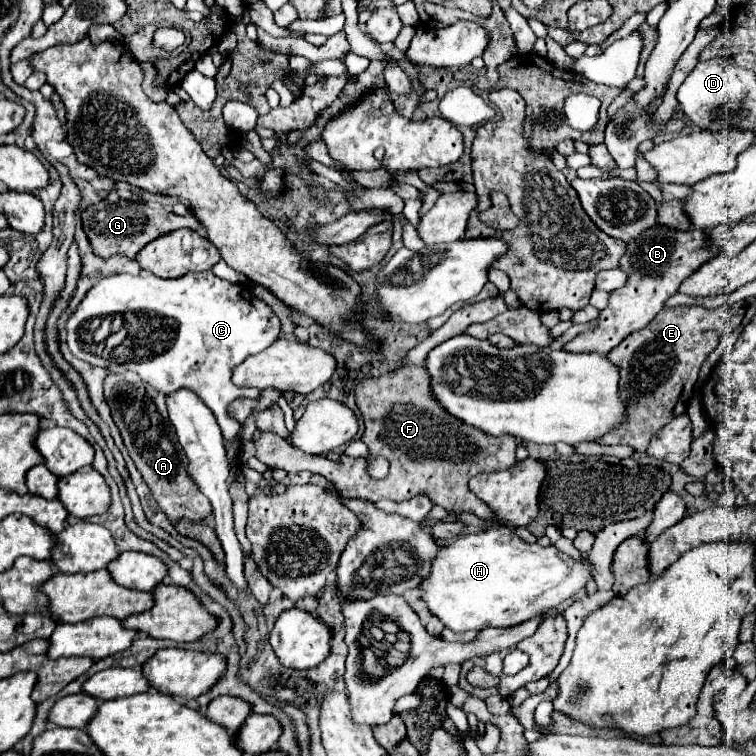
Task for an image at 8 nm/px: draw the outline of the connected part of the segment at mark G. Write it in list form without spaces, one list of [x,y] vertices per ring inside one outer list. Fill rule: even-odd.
[[[101,201],[101,203],[85,207],[81,217],[83,217],[83,229],[91,241],[91,247],[101,257],[111,257],[115,253],[135,257],[147,243],[151,243],[153,239],[159,239],[171,231],[177,231],[177,229],[191,229],[197,233],[203,231],[203,225],[197,221],[195,215],[179,217],[173,211],[165,211],[163,207],[149,207],[149,205],[133,203],[133,201],[129,201],[129,203]]]

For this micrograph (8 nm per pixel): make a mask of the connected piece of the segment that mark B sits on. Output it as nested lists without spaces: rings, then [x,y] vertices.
[[[659,223],[653,229],[643,231],[637,239],[627,243],[625,255],[619,259],[619,269],[627,273],[627,283],[621,289],[611,291],[609,307],[599,313],[599,325],[593,331],[581,333],[563,349],[567,351],[597,351],[607,355],[617,347],[627,335],[643,329],[665,305],[665,301],[677,293],[679,285],[695,273],[703,263],[713,259],[719,253],[717,247],[709,247],[709,235],[701,229],[679,231],[663,227]]]

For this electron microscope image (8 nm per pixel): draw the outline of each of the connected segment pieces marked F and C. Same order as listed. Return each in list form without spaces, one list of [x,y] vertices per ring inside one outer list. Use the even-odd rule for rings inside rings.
[[[405,365],[403,369],[379,379],[363,379],[355,387],[355,401],[365,421],[361,441],[367,445],[369,457],[383,457],[389,461],[389,473],[383,479],[373,479],[369,475],[367,457],[341,455],[339,461],[331,461],[325,455],[309,455],[293,447],[287,439],[269,433],[263,433],[255,443],[255,457],[269,469],[317,473],[345,499],[365,499],[371,503],[391,499],[401,503],[425,491],[433,503],[449,513],[473,513],[481,519],[489,519],[493,511],[489,505],[475,499],[467,483],[477,473],[501,471],[513,465],[517,443],[511,435],[491,437],[447,413],[435,399],[429,377],[431,375],[425,367]]]
[[[213,271],[189,273],[189,275],[183,275],[181,279],[161,279],[151,273],[137,275],[137,277],[113,275],[99,281],[85,295],[79,309],[69,317],[67,343],[75,357],[91,365],[111,369],[111,373],[121,373],[131,369],[139,373],[139,377],[145,383],[149,383],[157,391],[163,391],[165,395],[179,389],[193,391],[215,413],[219,427],[223,431],[223,437],[227,441],[233,441],[239,433],[239,425],[235,425],[235,421],[227,417],[227,407],[239,397],[256,399],[261,394],[259,389],[235,387],[231,383],[233,367],[237,367],[249,355],[259,353],[267,349],[271,343],[275,343],[279,335],[279,327],[281,325],[273,309],[265,301],[253,297],[247,285],[237,285],[237,283],[219,279],[217,275],[213,275]],[[115,333],[121,333],[123,339],[119,343],[109,343],[109,337]]]

